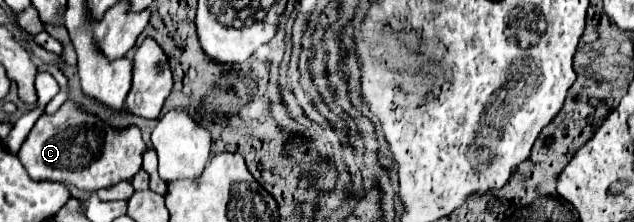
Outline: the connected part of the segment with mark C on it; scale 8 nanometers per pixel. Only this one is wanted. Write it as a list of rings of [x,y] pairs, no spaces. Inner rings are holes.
[[[68,100],[58,112],[42,114],[22,144],[18,158],[28,176],[36,182],[68,182],[78,190],[98,190],[112,186],[120,180],[132,180],[142,166],[142,152],[146,144],[138,126],[126,126],[122,130],[112,128],[100,116],[86,112],[78,102]],[[102,130],[102,142],[100,142]]]

